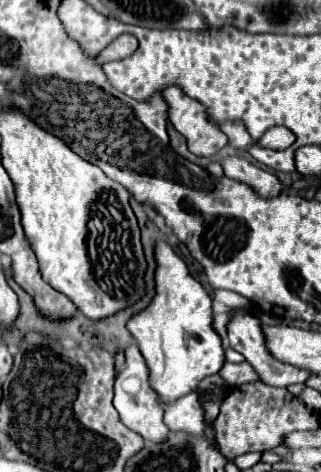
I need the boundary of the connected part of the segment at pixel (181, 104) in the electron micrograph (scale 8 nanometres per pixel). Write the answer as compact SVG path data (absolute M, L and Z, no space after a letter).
M169 86L163 90L169 104L171 124L187 138L189 150L197 156L213 156L227 144L227 136L219 126L207 116L205 106L179 90L179 86Z

